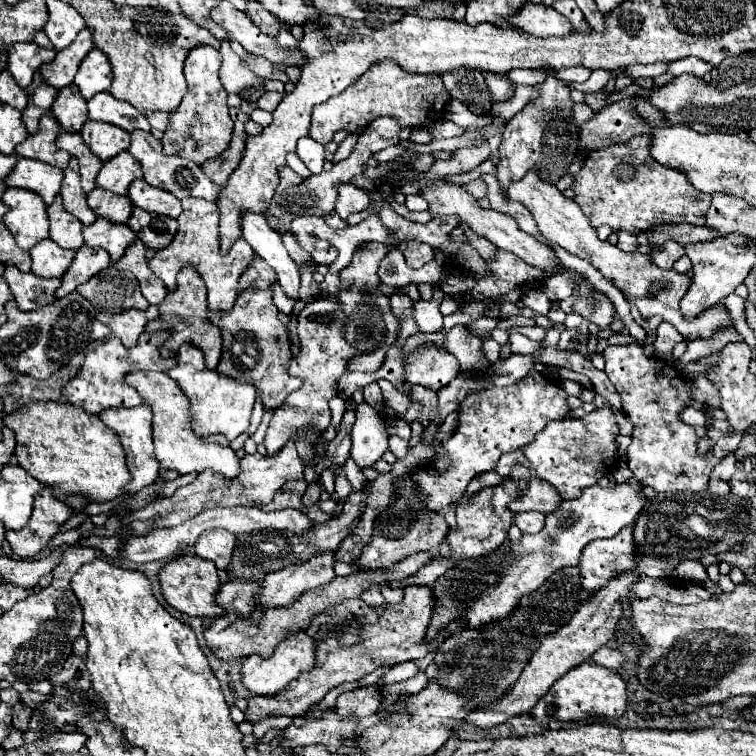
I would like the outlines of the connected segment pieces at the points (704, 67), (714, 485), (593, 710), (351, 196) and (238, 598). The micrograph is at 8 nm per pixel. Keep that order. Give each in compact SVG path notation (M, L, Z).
M683 57L679 61L673 61L669 65L669 71L673 75L681 75L681 73L693 73L697 77L705 77L709 73L709 63L699 59L699 57Z
M731 453L727 459L723 459L709 475L709 493L711 495L725 495L729 493L729 479L735 471L735 455Z
M585 661L579 667L565 673L559 681L555 681L551 689L539 699L539 703L529 711L529 715L533 715L545 725L551 721L583 721L587 717L617 719L623 715L623 709L627 709L625 699L625 681L619 677L617 671Z
M345 183L337 189L337 205L335 211L341 219L347 219L351 213L359 213L363 209L369 207L371 199L367 195L367 191L355 187L355 185L349 185Z
M245 581L223 583L217 597L215 597L215 603L219 607L223 607L225 611L235 611L243 619L247 619L253 613L251 597L253 597L255 589L257 589L257 581L251 581L251 583L245 583Z

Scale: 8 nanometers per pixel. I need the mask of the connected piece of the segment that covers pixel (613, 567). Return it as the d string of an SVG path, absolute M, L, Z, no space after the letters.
M635 523L623 527L615 537L607 541L591 541L587 549L583 549L577 565L583 587L597 591L611 581L615 571L635 569L633 527Z

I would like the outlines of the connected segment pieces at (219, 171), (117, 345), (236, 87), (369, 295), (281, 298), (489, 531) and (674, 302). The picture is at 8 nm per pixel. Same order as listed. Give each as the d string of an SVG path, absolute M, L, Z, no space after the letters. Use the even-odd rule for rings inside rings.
M231 109L231 119L235 123L233 127L233 139L231 139L231 145L229 149L215 161L209 161L207 165L203 165L203 173L219 187L223 189L223 185L229 181L231 173L235 171L235 167L239 165L241 161L241 151L243 151L243 145L245 145L245 129L243 129L243 123L249 119L249 115L245 115L241 109Z
M143 333L137 341L137 345L133 349L125 349L123 343L113 337L105 343L101 343L95 351L87 353L85 363L81 367L81 371L65 385L63 395L71 405L79 405L83 407L89 415L99 415L99 411L111 409L111 407L137 407L143 403L143 399L139 397L139 393L135 393L135 389L127 387L127 383L123 381L123 377L129 371L169 371L171 365L175 365L175 359L167 359L163 361L163 357L159 357L159 345L167 339L165 333Z
M229 41L221 43L221 55L223 55L223 65L221 65L221 83L229 93L239 93L243 87L257 87L263 85L263 79L257 79L247 67L241 65L239 55L233 53Z
M363 243L361 249L355 251L351 263L339 273L341 279L341 291L335 295L335 299L341 303L341 311L347 313L347 321L345 321L345 341L349 345L353 345L355 349L359 349L359 353L371 353L375 347L379 347L381 339L387 335L387 327L385 321L381 319L387 311L391 311L389 305L389 297L383 295L379 291L379 275L377 275L377 267L379 261L385 257L385 253L389 251L387 245L383 243Z
M273 281L271 283L271 293L273 293L273 301L275 301L275 305L277 305L277 309L279 311L283 311L285 315L289 315L293 311L293 305L295 305L295 299L289 299L287 295L285 295L285 291L283 291L283 287L277 283L277 281Z
M505 479L501 485L497 487L487 487L487 489L481 489L477 491L475 495L471 497L465 497L457 509L455 509L455 517L457 517L457 529L449 529L447 531L447 537L445 541L449 543L451 551L449 551L449 557L433 557L431 561L427 561L415 575L407 577L407 579L401 579L401 581L395 581L395 583L389 583L391 587L409 587L409 585L431 585L441 571L447 571L453 563L461 561L461 559L471 559L471 557L479 557L481 553L491 553L493 549L497 549L505 539L507 539L507 531L513 523L513 513L507 509L507 503L513 501L515 497L519 497L519 487L515 485L515 481L511 479Z
M531 169L523 179L513 181L513 183L509 185L509 189L507 189L505 197L507 197L509 201L519 201L519 203L523 203L523 205L531 211L531 215L533 215L533 219L535 219L535 223L537 223L539 231L543 233L543 237L545 237L547 241L553 241L553 243L557 243L559 247L563 247L565 251L569 251L569 253L573 253L573 255L579 255L581 259L587 259L591 265L595 265L595 267L597 267L597 269L599 269L599 271L601 271L609 281L613 281L613 285L617 285L617 287L625 293L625 297L627 297L627 299L629 299L629 301L631 301L631 303L641 311L641 315L643 315L643 317L661 315L661 317L663 317L667 323L671 323L671 325L673 325L673 327L675 327L675 329L677 329L677 331L679 331L687 341L689 341L689 339L697 339L697 337L711 337L717 329L731 325L731 315L729 315L729 311L727 311L725 307L709 307L709 309L705 309L705 313L701 313L701 315L693 317L691 321L683 319L681 309L679 309L679 301L681 301L681 297L685 295L685 291L689 289L691 279L689 279L687 275L679 275L679 273L675 273L675 271L671 271L671 269L659 269L659 267L651 265L651 257L649 257L649 255L641 255L641 253L625 253L625 251L621 251L617 245L611 245L609 241L599 241L599 237L597 237L595 229L591 227L589 219L583 215L583 211L579 209L579 205L577 205L573 199L563 197L555 185L549 185L549 183L541 181L541 179L539 179L539 173L537 173L535 169ZM653 281L669 283L669 289L659 291L655 297L647 297L649 285L651 285Z

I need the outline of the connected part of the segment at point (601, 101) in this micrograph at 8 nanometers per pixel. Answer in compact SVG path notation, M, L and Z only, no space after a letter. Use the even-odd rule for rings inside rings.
M597 91L597 93L591 93L591 95L585 95L585 105L591 107L593 113L599 113L603 107L609 105L607 93L605 91Z

